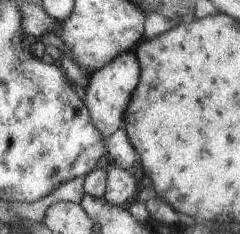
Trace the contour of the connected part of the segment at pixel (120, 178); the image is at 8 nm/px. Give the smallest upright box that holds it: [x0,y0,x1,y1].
[103,167,137,207]

